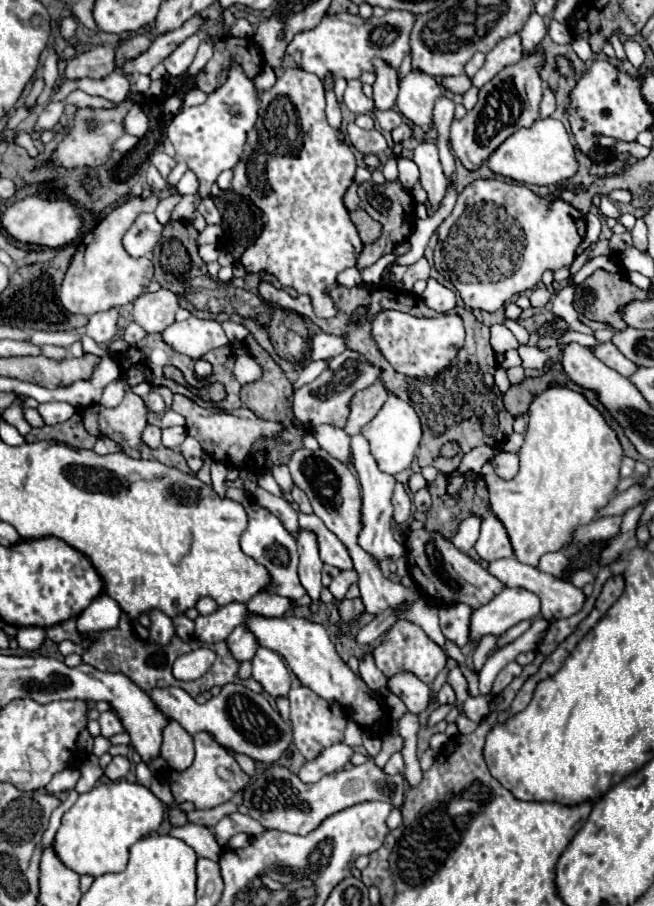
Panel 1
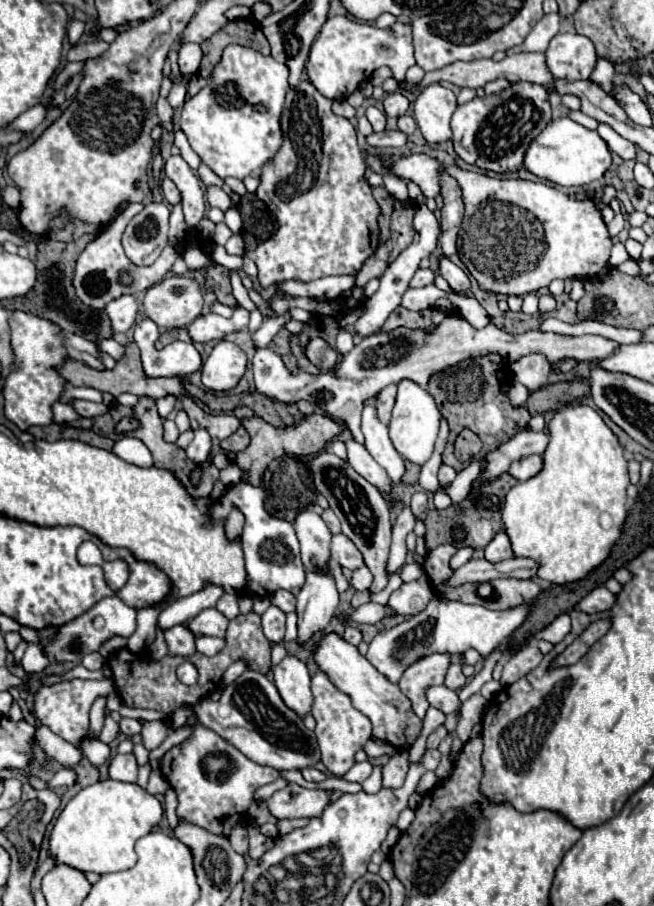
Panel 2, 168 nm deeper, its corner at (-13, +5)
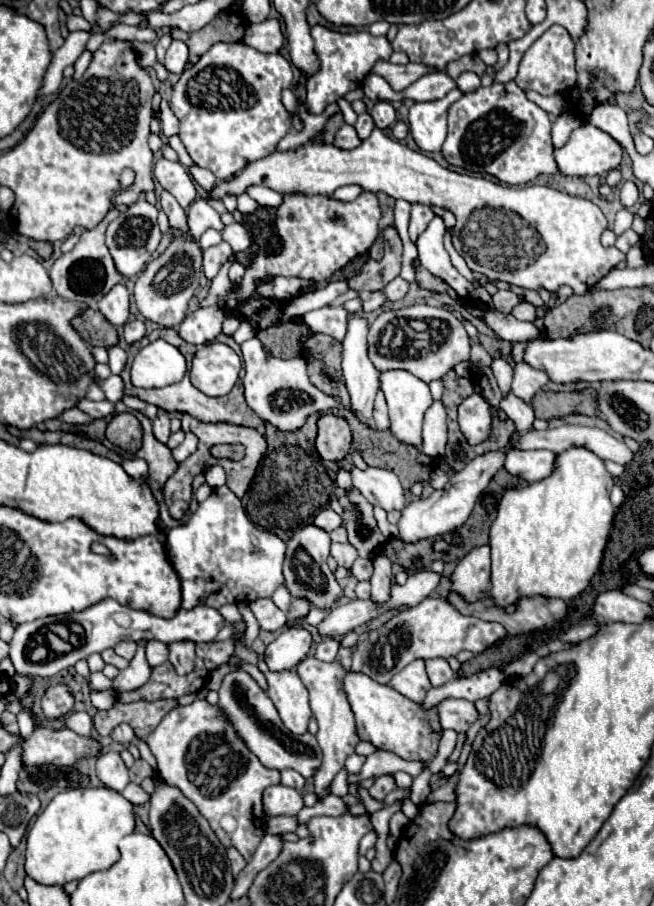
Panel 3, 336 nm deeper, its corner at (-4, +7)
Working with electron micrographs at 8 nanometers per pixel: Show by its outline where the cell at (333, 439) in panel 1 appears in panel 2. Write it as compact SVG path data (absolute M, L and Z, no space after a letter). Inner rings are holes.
M347 440L345 446L347 446L347 462L355 468L355 472L359 472L363 478L367 478L381 492L389 492L391 480L389 480L387 472L371 458L367 448L363 444L359 444L357 440Z

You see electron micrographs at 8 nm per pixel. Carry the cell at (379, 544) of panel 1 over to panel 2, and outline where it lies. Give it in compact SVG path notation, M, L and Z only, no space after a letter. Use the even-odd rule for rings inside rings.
M373 398L367 400L367 404L365 404L361 432L365 436L365 448L369 450L369 454L377 460L377 464L381 464L387 470L393 484L401 484L401 478L405 476L405 460L393 448L387 426L377 420L377 414L373 408Z

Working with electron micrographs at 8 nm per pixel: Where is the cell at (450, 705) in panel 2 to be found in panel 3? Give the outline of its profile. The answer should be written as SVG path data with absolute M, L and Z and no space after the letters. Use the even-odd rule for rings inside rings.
M442 700L438 704L438 712L440 712L440 724L444 730L452 728L456 732L466 732L480 716L480 712L476 710L474 702L470 700Z

